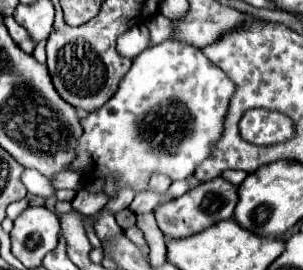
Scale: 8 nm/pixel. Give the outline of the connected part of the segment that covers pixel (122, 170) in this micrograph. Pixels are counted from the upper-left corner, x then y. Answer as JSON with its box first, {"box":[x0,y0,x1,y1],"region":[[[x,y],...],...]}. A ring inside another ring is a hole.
{"box":[71,38,235,196],"region":[[[171,38],[157,46],[149,46],[137,58],[133,58],[133,66],[121,80],[117,94],[97,112],[91,112],[81,120],[85,132],[79,138],[77,158],[73,160],[71,170],[83,168],[91,178],[103,178],[103,192],[109,196],[113,196],[119,186],[129,186],[135,192],[147,190],[147,180],[153,172],[167,174],[171,180],[189,178],[201,160],[209,158],[211,144],[219,140],[227,104],[233,92],[235,84],[221,68],[211,64],[199,48]]]}

